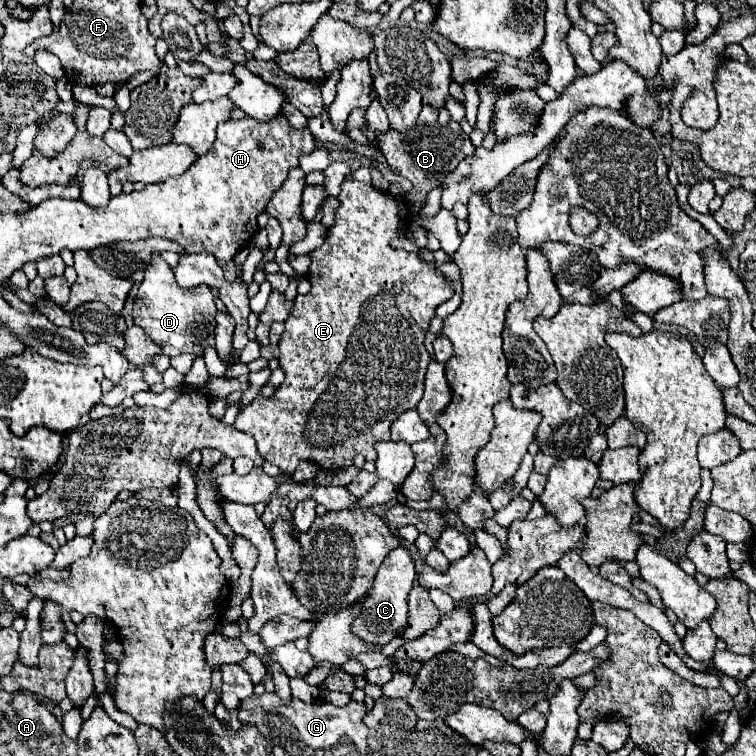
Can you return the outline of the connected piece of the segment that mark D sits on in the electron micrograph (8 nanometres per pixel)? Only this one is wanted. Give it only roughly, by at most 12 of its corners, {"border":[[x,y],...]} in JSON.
{"border":[[153,255],[135,325],[167,357],[213,347],[209,285],[181,289]]}

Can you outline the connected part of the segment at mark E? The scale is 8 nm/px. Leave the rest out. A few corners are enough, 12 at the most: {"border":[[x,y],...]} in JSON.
{"border":[[341,185],[285,381],[235,427],[291,475],[375,461],[451,279],[405,199]]}

